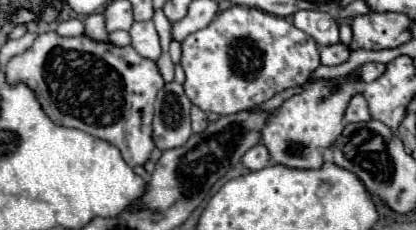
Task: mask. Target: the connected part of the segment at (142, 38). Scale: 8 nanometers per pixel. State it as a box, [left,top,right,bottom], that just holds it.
[131,21,161,61]

